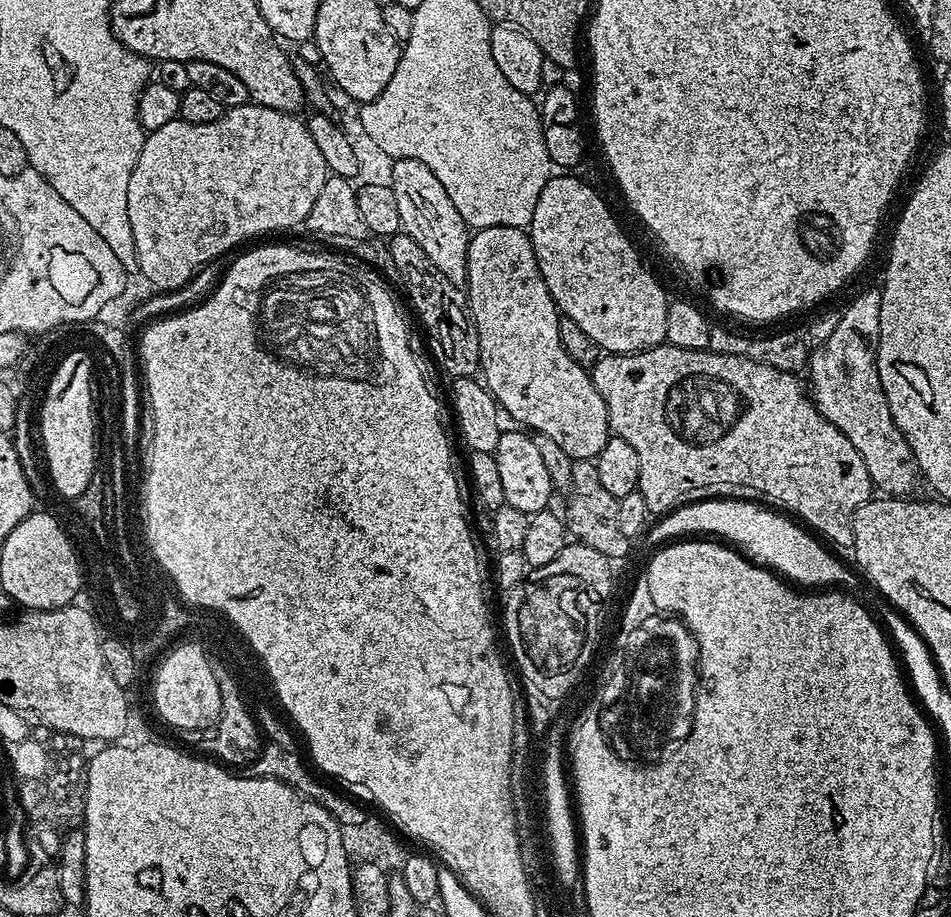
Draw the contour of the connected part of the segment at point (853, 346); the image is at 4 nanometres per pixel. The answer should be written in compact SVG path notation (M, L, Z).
M874 287L858 293L849 302L848 309L840 312L834 334L811 349L806 380L822 418L838 426L838 430L850 438L854 450L862 454L862 462L866 462L873 485L889 497L908 498L915 493L912 491L916 488L916 480L918 484L918 469L906 438L890 414L890 402L886 402L882 378L878 378L876 355L881 318L882 298L879 291Z

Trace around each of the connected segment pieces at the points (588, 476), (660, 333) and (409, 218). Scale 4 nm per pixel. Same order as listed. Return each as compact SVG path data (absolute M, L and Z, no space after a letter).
M573 460L570 474L570 488L566 493L568 509L562 515L567 523L569 533L579 543L590 546L590 550L598 550L598 554L607 556L609 561L617 562L627 554L630 542L622 529L618 527L618 500L598 482L598 470L590 460Z
M576 174L553 175L546 186L542 186L530 225L540 273L556 307L563 315L578 322L578 326L582 326L582 330L586 330L605 353L645 352L648 348L657 348L666 341L666 310L670 296L664 293L663 286L640 261L631 238L620 229L607 202L586 181L572 175Z
M414 158L392 160L392 177L390 183L394 190L394 198L398 202L400 227L403 235L414 238L422 250L426 250L426 258L450 278L450 282L463 285L466 281L466 254L470 229L462 214L450 202L450 194L446 194L446 186L438 182L434 170L429 170L423 162L414 162Z

